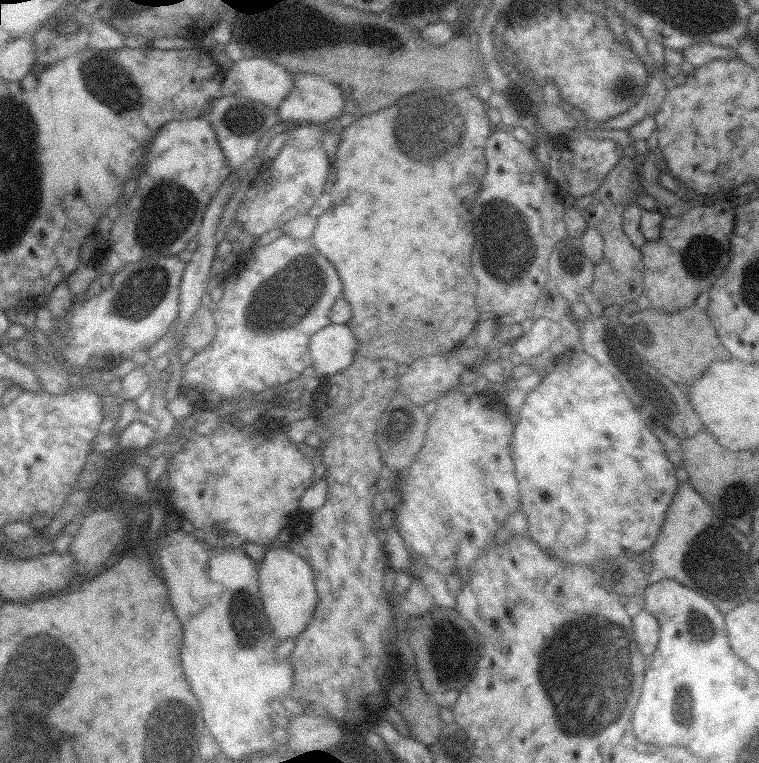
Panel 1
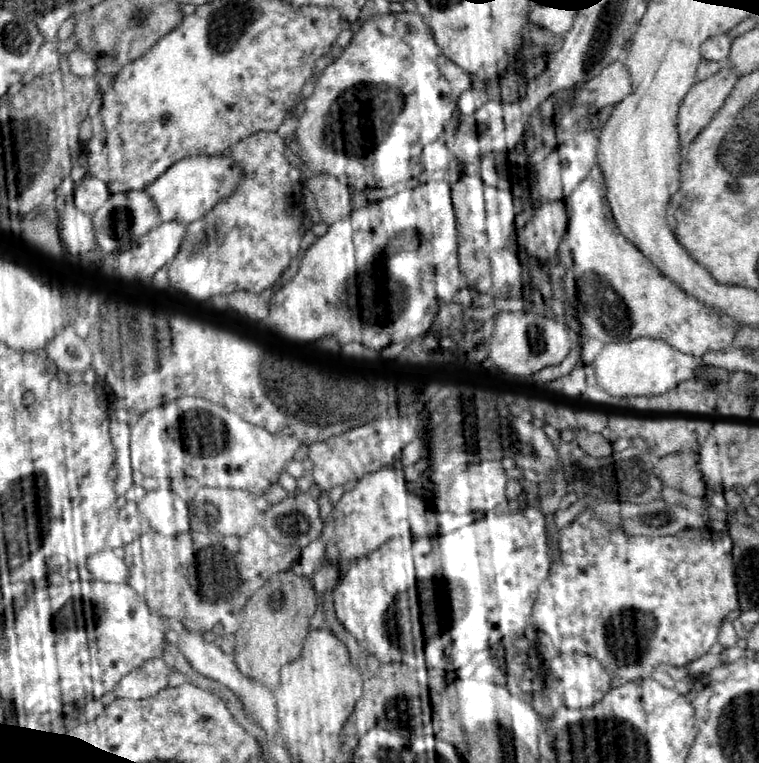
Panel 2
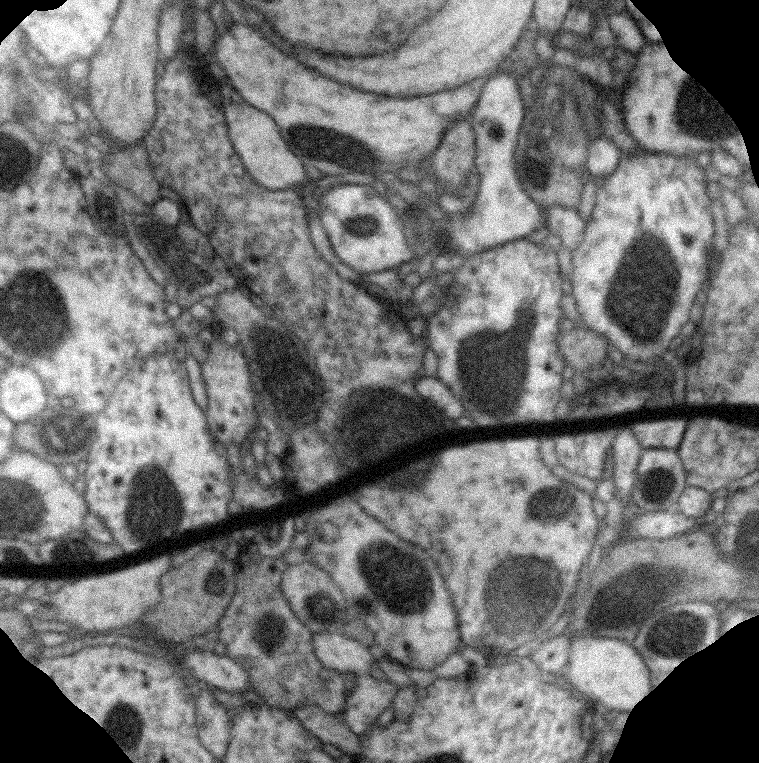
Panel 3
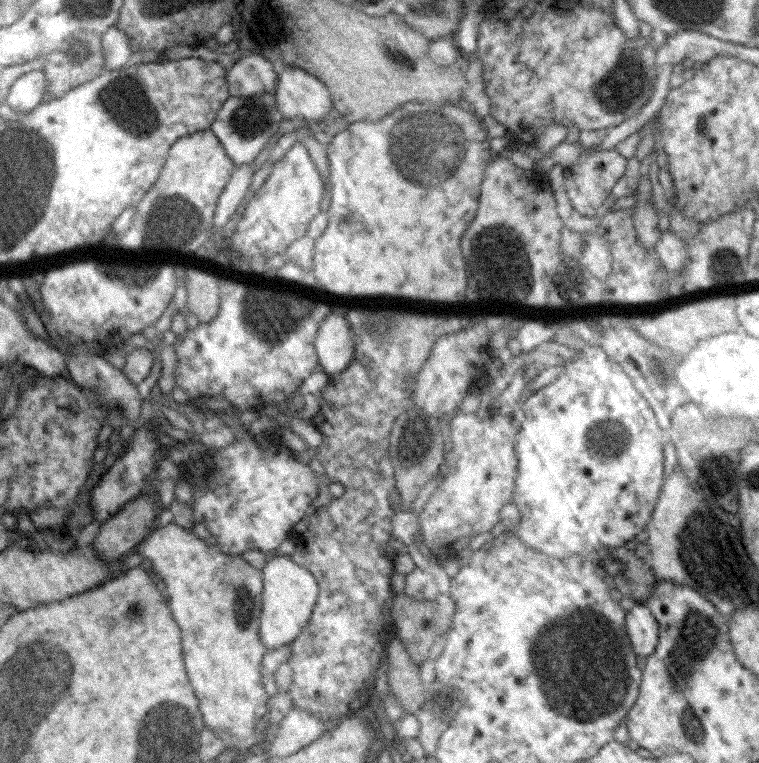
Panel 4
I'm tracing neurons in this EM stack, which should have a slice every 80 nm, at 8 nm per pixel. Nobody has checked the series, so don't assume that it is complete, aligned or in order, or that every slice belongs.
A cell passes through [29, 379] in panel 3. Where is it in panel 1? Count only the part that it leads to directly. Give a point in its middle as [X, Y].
[646, 631]

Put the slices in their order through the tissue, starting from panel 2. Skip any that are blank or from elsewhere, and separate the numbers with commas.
2, 3, 4, 1

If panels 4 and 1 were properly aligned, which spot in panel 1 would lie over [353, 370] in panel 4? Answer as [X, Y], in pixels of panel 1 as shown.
[346, 367]

